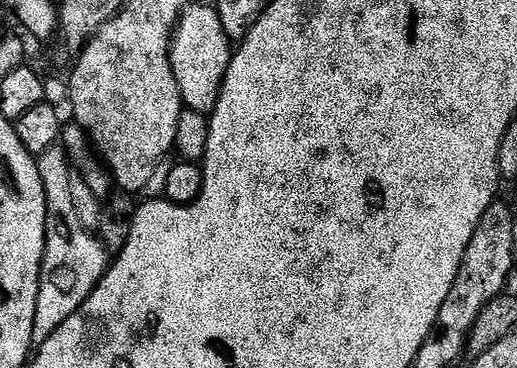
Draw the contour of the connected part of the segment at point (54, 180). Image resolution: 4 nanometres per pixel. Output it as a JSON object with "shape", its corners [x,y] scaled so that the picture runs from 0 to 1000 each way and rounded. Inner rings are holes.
{"shape":[[[118,394],[93,402],[93,413],[72,421],[77,489],[85,489],[89,535],[89,671],[77,739],[77,793],[70,815],[70,870],[62,880],[62,943],[72,946],[139,859],[157,842],[162,815],[186,783],[186,772],[205,745],[209,682],[176,628],[155,609],[145,568],[139,565],[133,500],[139,454],[128,410]]]}

